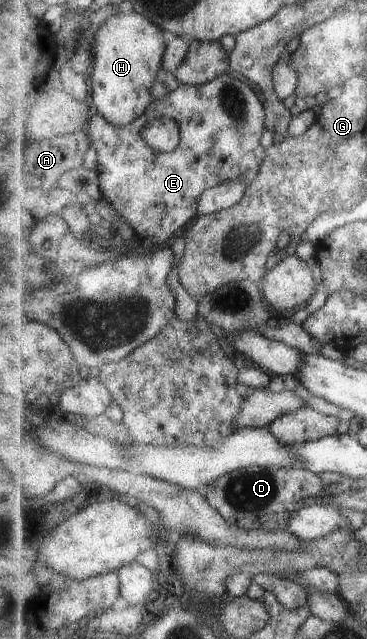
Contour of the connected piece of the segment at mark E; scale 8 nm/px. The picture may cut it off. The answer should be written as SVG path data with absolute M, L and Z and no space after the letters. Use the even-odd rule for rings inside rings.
M227 72L202 85L182 84L165 99L154 99L148 111L130 126L114 125L94 111L86 130L98 154L103 199L132 224L143 242L153 247L162 245L176 233L184 232L199 215L200 195L208 188L241 176L247 186L255 181L267 157L261 144L266 119L260 97ZM153 115L173 119L179 125L181 138L174 151L158 151L144 139L142 130Z

